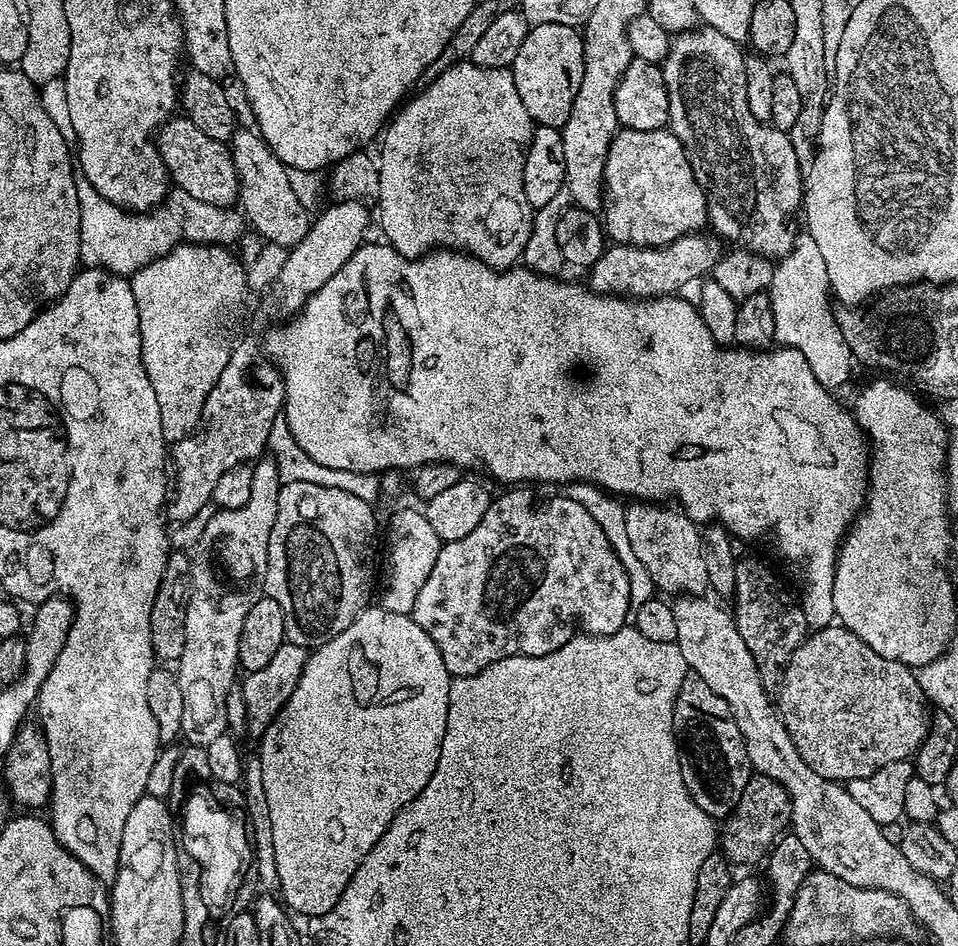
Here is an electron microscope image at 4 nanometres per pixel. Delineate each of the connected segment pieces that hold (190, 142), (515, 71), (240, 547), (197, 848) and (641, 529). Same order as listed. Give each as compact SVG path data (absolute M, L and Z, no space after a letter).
M188 117L166 120L157 131L156 145L177 189L218 206L231 207L237 203L239 184L229 149L221 141L207 138Z
M534 24L529 27L522 46L518 46L518 54L511 66L514 86L518 86L518 95L522 98L522 106L530 114L537 125L550 124L563 126L570 118L570 110L574 106L574 94L578 94L578 86L582 86L582 70L584 69L584 38L575 27L558 24Z
M272 458L261 459L253 467L254 483L250 485L250 500L244 506L219 509L202 531L202 536L190 556L190 577L192 576L192 592L187 593L184 610L184 648L175 665L178 690L182 690L182 726L180 736L188 739L192 746L206 746L214 742L214 738L225 735L229 731L226 702L227 695L237 683L238 642L242 634L242 622L246 622L246 614L254 599L248 593L248 583L252 575L262 574L268 569L268 539L270 530L274 530L274 514L278 514L278 494L281 481L276 464Z
M204 790L204 792L189 793L185 797L185 801L181 807L182 822L180 821L180 846L181 849L189 855L191 861L200 866L200 900L206 905L206 910L209 911L209 919L213 924L223 923L224 921L233 920L242 911L245 911L246 904L240 900L231 900L240 886L240 872L242 864L248 858L247 841L239 840L236 836L236 830L231 818L228 816L229 811L221 805L213 795Z
M632 502L625 507L626 514L626 530L628 537L630 537L630 552L631 555L636 555L636 560L642 567L648 571L648 576L661 588L664 592L676 592L675 594L683 594L685 596L704 596L709 591L709 584L706 570L706 556L705 556L705 537L702 535L701 529L686 515L679 507L665 506L660 502Z

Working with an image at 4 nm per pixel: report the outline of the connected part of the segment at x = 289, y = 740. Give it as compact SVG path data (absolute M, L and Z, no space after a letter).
M379 606L365 608L352 619L346 630L342 630L342 634L330 638L324 644L315 645L307 653L292 691L288 694L288 700L275 720L271 720L263 729L264 737L261 738L258 749L262 764L262 785L265 786L266 806L269 807L267 821L272 827L274 859L280 883L278 892L283 903L293 913L301 912L304 918L311 918L329 912L346 890L361 860L366 854L370 854L370 850L376 845L378 838L382 838L392 819L420 793L426 782L430 782L440 757L442 738L446 734L448 695L452 681L453 677L448 675L446 662L442 662L442 654L434 638L430 638L430 634L426 634L426 630L422 630L422 626L418 626L418 622L413 620L411 615L403 616Z

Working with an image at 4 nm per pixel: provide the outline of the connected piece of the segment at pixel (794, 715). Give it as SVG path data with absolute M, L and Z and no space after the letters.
M832 622L827 626L817 627L811 634L805 636L803 642L792 651L792 656L784 665L778 683L780 683L778 711L781 722L786 726L794 746L798 746L798 754L802 754L802 758L806 758L806 766L810 766L810 770L814 770L814 774L822 774L822 778L827 780L847 782L854 778L866 778L882 766L890 766L890 762L915 757L920 745L929 734L930 714L928 716L928 708L930 709L930 704L920 685L919 675L907 664L902 663L901 660L882 658L882 654L878 654L866 642L862 642L862 638L858 638L858 634L854 634L849 628L843 627L839 623Z

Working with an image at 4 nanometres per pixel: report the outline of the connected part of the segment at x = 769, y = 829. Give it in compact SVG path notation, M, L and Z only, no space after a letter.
M753 775L731 815L725 817L718 830L718 848L728 863L754 864L771 851L779 835L790 825L792 803L789 792L769 776Z

